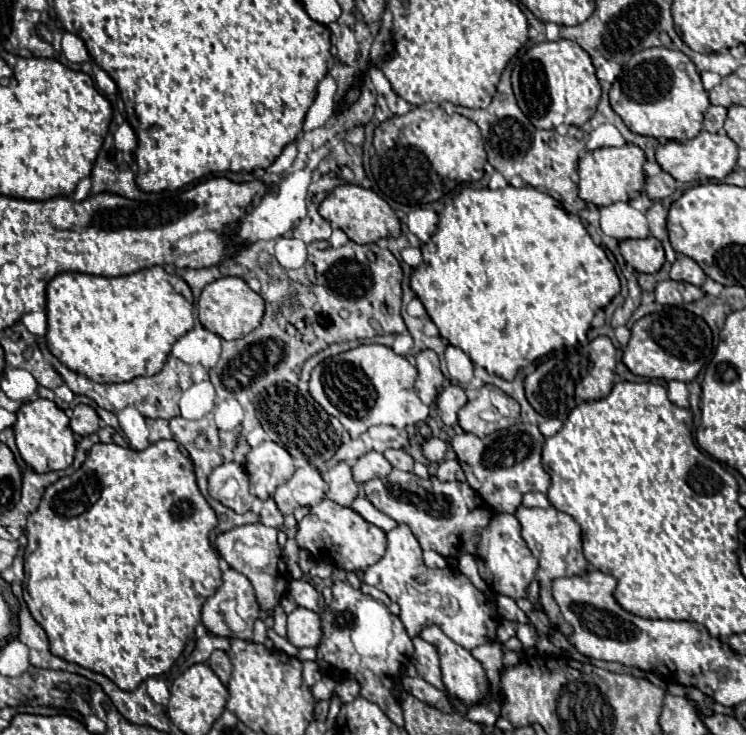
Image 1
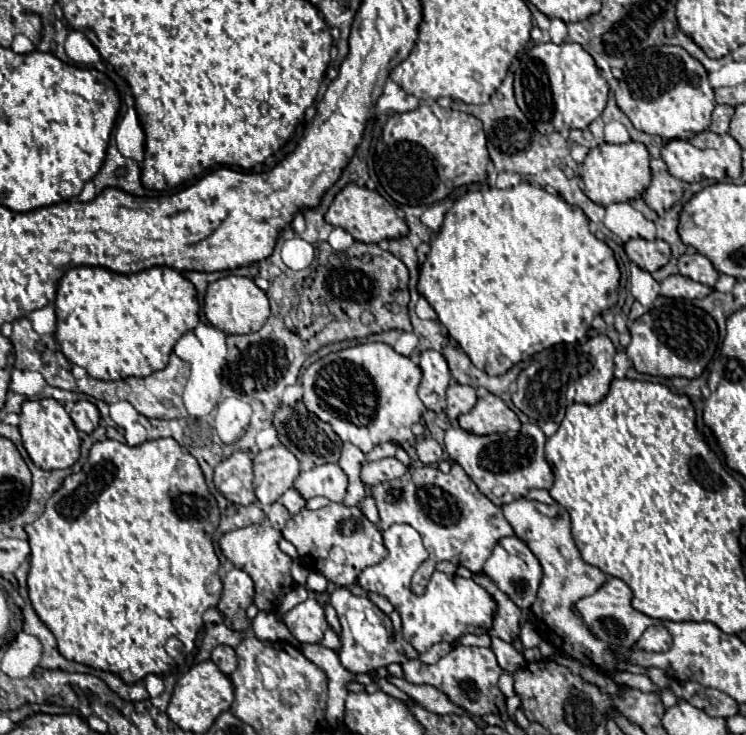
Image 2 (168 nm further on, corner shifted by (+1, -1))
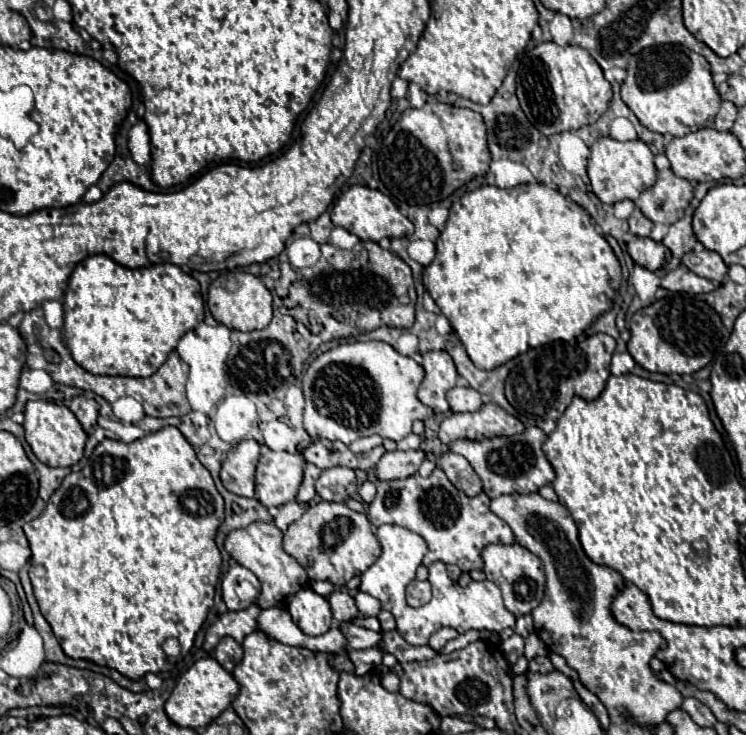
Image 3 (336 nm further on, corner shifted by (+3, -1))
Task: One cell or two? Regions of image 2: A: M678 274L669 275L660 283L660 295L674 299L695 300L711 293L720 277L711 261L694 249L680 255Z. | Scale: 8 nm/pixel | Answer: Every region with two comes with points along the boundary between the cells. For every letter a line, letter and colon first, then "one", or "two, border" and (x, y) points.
A: two, border (678, 274), (683, 274), (711, 288)

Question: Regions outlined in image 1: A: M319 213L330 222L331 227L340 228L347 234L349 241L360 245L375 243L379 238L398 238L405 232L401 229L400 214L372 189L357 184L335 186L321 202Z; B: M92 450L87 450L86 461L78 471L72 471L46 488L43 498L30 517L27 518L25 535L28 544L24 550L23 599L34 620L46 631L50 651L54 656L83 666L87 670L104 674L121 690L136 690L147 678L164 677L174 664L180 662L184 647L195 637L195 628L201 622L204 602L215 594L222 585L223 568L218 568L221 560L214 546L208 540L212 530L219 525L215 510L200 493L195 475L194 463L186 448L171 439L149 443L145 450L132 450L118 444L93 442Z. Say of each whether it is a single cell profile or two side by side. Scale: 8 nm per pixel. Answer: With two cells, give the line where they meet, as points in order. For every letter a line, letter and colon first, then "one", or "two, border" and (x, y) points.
A: one
B: one

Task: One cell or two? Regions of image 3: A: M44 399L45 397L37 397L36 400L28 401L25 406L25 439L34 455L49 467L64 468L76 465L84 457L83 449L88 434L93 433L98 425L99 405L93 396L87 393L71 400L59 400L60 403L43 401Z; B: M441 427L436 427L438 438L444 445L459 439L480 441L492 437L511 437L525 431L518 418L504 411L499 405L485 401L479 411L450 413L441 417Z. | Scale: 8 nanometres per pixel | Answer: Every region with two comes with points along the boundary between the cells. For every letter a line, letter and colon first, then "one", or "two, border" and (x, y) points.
A: two, border (65, 401), (66, 406), (74, 414), (87, 434)
B: one

